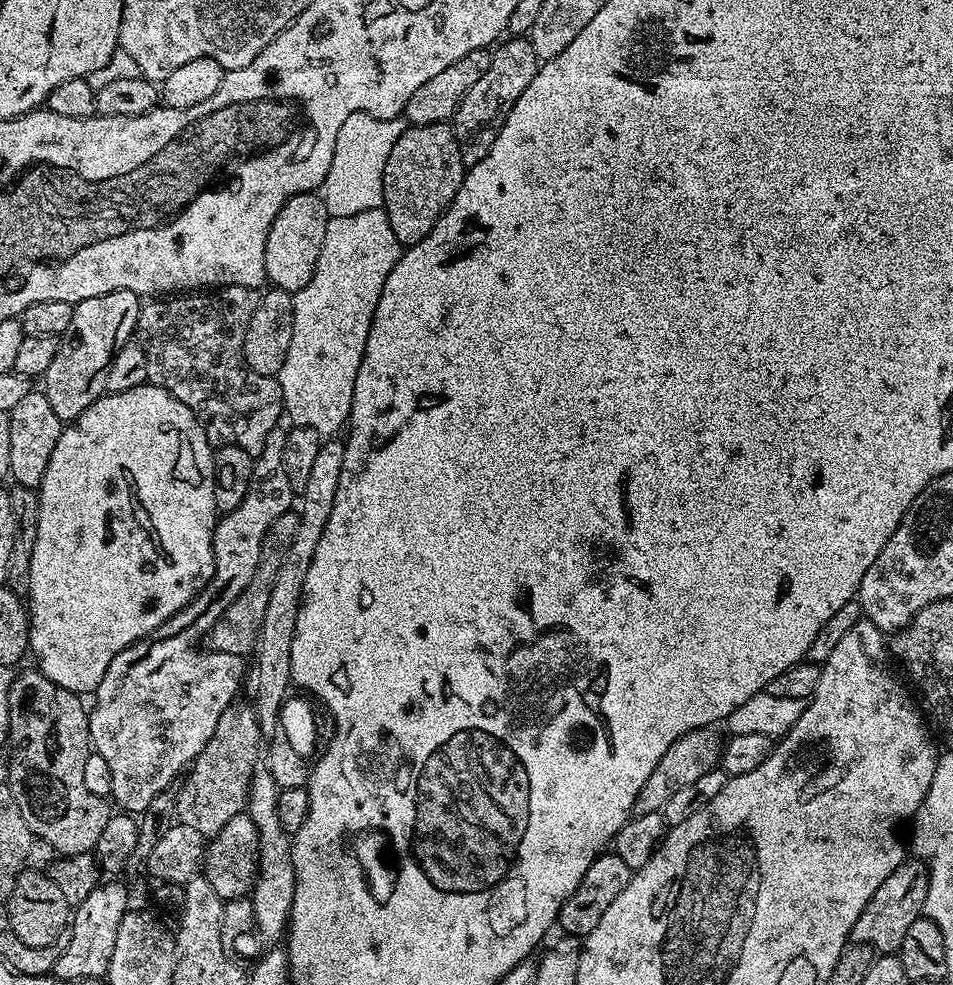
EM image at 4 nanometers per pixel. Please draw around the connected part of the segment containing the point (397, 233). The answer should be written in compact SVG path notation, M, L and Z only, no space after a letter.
M451 123L409 126L402 138L394 142L390 158L386 158L383 210L390 218L390 230L394 230L394 238L398 238L401 246L422 242L422 238L434 230L454 194L458 194L465 171Z

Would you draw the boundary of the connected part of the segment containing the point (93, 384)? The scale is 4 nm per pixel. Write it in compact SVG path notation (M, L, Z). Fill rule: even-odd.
M123 288L75 305L74 318L70 318L70 326L60 340L58 354L54 354L54 362L50 362L50 370L42 378L44 397L61 422L77 420L82 410L105 395L108 367L117 350L133 339L141 303L135 292Z

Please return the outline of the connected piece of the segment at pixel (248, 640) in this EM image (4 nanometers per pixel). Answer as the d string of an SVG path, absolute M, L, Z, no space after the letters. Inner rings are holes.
M293 510L286 514L281 514L266 530L266 538L262 538L262 554L258 562L258 570L254 570L254 578L250 582L243 594L236 600L231 601L221 611L215 624L207 629L209 652L225 652L245 658L251 657L256 651L256 644L260 640L262 630L262 618L266 618L266 606L270 602L270 590L274 590L274 578L278 578L278 570L282 567L282 558L286 550L290 550L290 542L294 542L294 534L298 531L300 521L299 511Z

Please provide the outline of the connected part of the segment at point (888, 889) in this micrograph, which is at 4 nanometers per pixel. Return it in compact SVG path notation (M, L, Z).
M908 858L903 864L874 890L874 898L866 902L866 910L858 914L858 922L854 922L850 937L852 944L866 944L880 954L899 953L902 938L906 938L906 930L921 919L926 894L928 893L928 873L919 859Z

